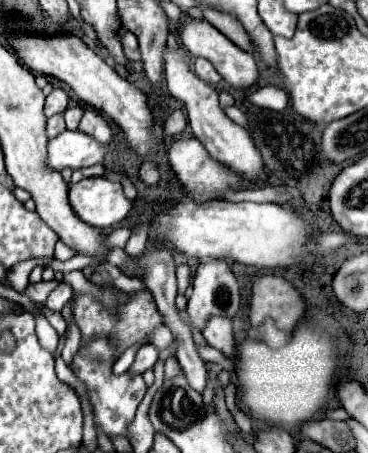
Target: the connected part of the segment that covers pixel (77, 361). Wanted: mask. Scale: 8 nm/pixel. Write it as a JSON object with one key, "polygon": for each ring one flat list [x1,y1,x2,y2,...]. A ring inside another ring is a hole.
{"polygon":[[98,338,98,340,94,340,92,344,88,344,86,348,80,350,74,356,74,364,72,364,74,374,88,388,92,410,94,410,94,422,98,426,102,426,102,430,108,436,110,434,128,434,126,428,132,422,132,416,134,416,134,412,136,412,140,400,144,398,144,392,146,392,146,384,144,384,142,376,130,376,128,372,122,374,122,376,112,374,114,360,116,360,114,348,108,344,108,340]]}

